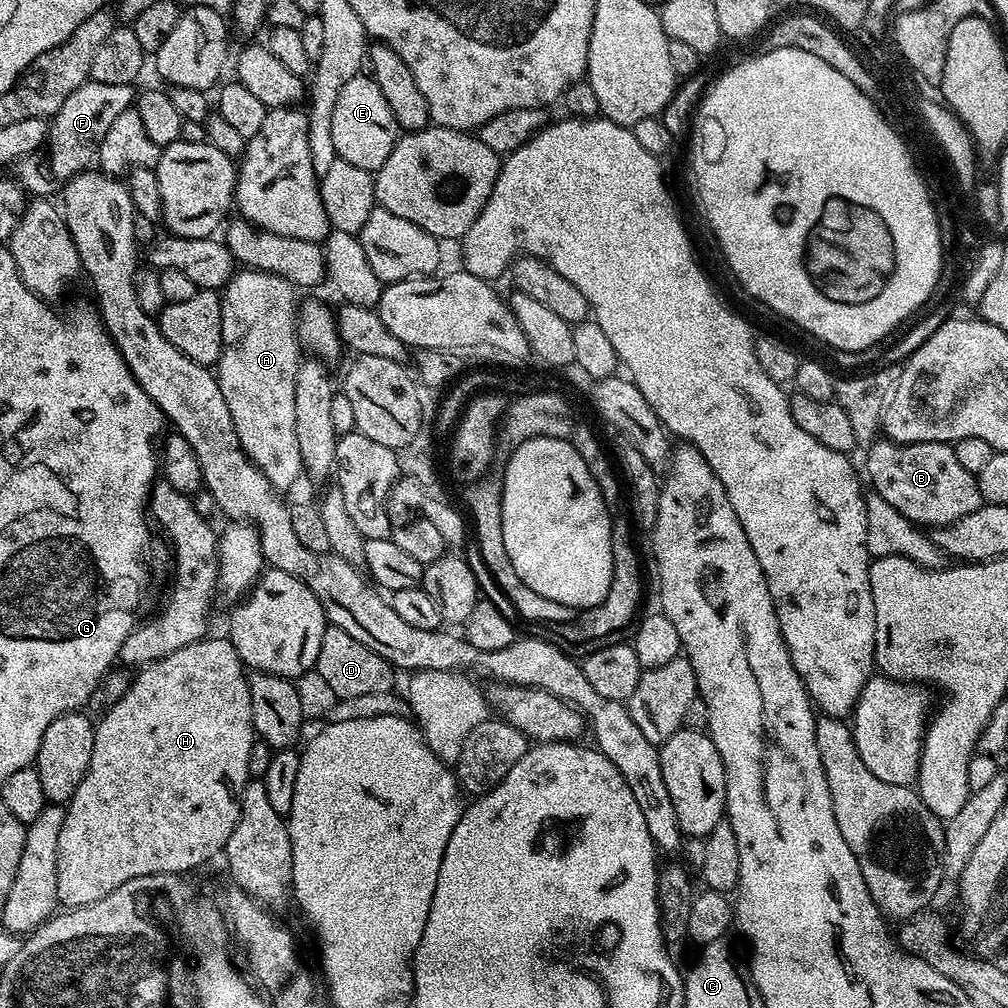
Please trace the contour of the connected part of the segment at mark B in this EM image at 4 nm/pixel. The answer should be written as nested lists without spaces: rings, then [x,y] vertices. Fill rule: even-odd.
[[[880,438],[869,443],[864,468],[868,471],[871,491],[877,492],[896,510],[917,526],[935,530],[956,524],[966,514],[974,514],[982,503],[976,476],[954,458],[951,443],[938,441],[897,444]]]

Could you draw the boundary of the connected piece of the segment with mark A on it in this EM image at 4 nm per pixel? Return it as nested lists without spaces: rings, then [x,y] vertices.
[[[240,270],[229,280],[228,285],[222,289],[220,305],[222,306],[222,346],[224,349],[220,352],[220,363],[215,369],[217,380],[220,382],[222,398],[226,398],[226,407],[230,410],[230,418],[234,418],[234,430],[238,434],[240,449],[247,454],[248,459],[252,461],[257,472],[277,490],[285,490],[296,479],[301,479],[304,471],[302,454],[298,454],[298,434],[294,434],[294,378],[300,369],[302,353],[298,345],[296,334],[296,317],[298,315],[298,295],[297,289],[291,280],[274,275],[273,272],[257,272],[255,270]]]

